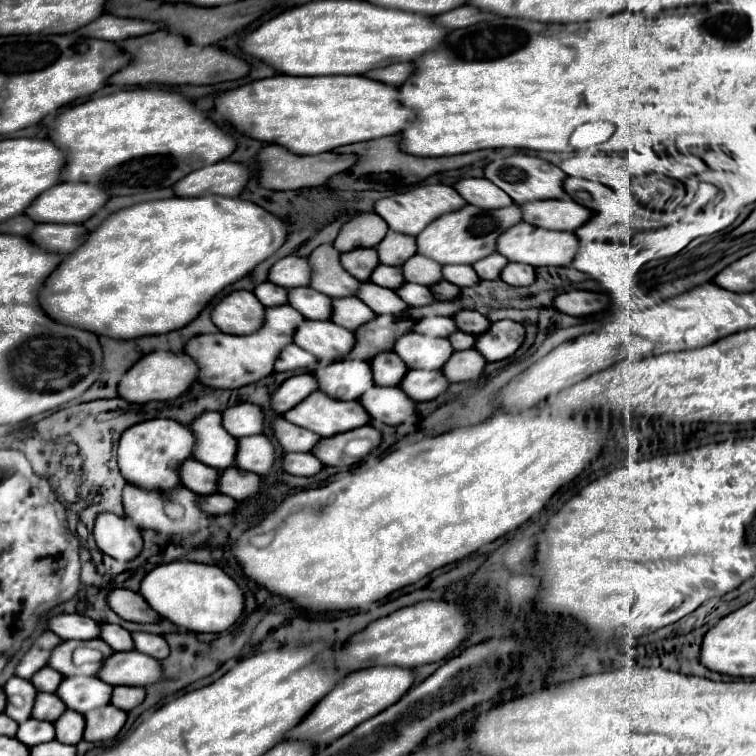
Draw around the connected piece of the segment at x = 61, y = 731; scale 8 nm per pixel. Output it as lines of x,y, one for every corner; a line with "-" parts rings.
67,709
57,721
57,741
67,743
67,745
77,745
83,739
83,729
85,729
85,717

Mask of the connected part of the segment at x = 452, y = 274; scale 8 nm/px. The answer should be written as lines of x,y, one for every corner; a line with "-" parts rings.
445,265
443,279
451,281
457,287
469,287
479,283
479,277
471,265

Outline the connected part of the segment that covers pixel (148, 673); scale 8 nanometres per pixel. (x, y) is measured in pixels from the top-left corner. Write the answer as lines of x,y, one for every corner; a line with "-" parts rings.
125,651
115,653
111,659
103,663
103,669
99,671
99,679
117,687
149,687
163,679
161,663
153,657
139,653
139,651

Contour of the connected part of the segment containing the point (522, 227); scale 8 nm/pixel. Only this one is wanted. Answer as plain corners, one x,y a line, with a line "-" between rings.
521,221
519,225
507,229
497,239
497,251
513,263
525,263
531,267
567,267
579,251
579,239
575,233
539,229
539,227
533,227
533,225
527,225
525,221

